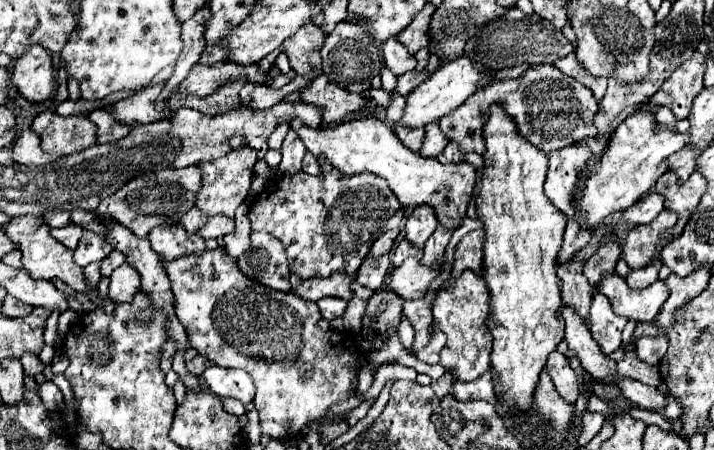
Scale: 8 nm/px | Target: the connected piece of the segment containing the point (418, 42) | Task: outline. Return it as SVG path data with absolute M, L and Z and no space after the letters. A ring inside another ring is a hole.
M426 4L422 8L422 12L418 12L414 16L414 20L410 22L410 26L406 26L406 30L402 30L396 38L398 42L402 42L410 54L416 54L420 48L428 46L428 28L430 28L430 14L434 12L434 4Z

